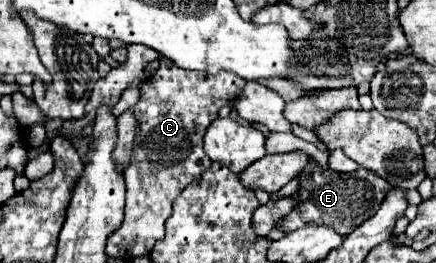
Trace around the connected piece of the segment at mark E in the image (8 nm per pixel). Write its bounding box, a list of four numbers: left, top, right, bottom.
[279,166,393,236]

